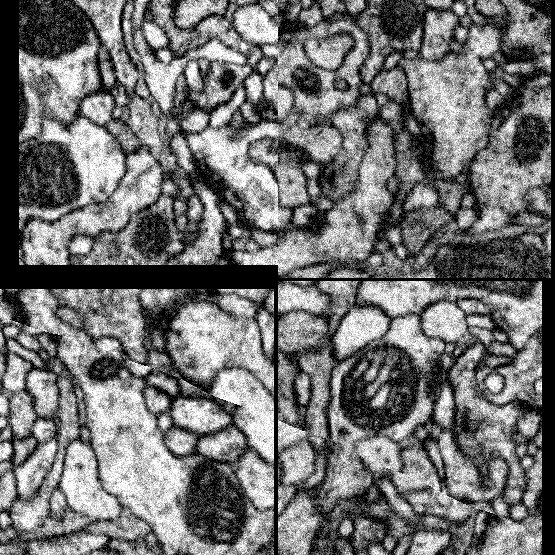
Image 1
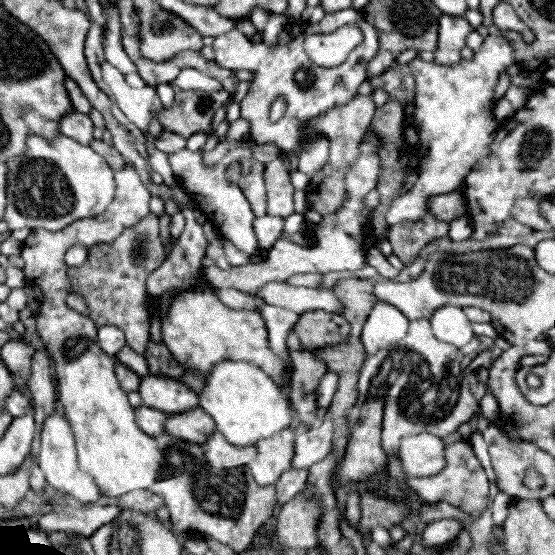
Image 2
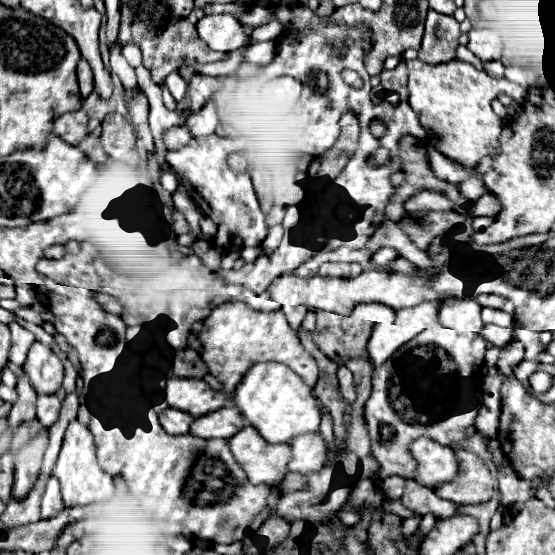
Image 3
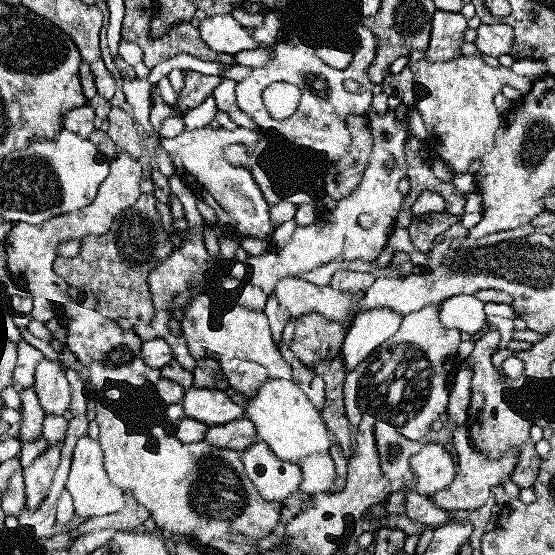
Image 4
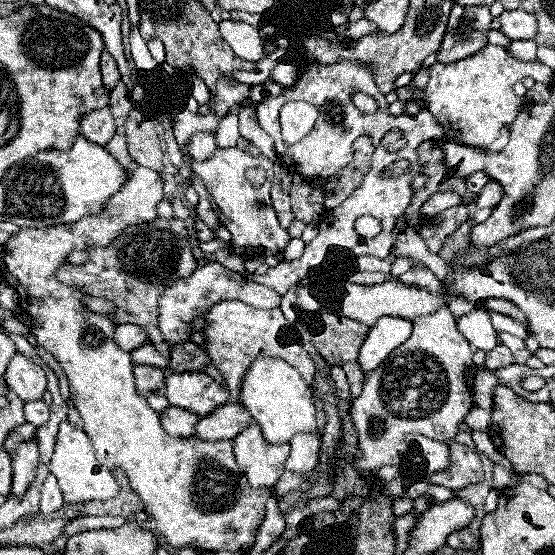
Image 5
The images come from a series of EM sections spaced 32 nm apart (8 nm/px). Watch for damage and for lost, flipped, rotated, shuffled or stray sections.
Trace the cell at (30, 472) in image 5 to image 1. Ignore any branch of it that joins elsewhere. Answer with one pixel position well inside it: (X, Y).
(30, 475)

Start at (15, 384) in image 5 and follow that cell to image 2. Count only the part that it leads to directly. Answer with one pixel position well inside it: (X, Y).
(17, 357)

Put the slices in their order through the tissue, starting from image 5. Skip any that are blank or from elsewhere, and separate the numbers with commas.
5, 3, 4, 1, 2

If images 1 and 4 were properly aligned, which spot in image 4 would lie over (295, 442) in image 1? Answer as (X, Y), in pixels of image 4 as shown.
(314, 450)

